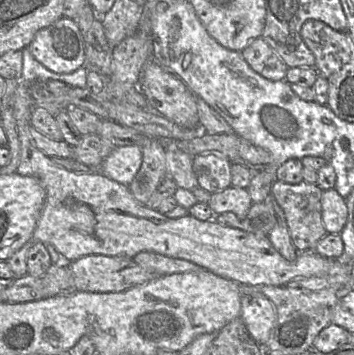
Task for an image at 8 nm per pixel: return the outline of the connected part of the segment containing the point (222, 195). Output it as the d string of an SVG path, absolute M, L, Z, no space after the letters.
M230 186L213 193L208 204L215 215L233 212L242 220L247 216L253 201L247 189Z

